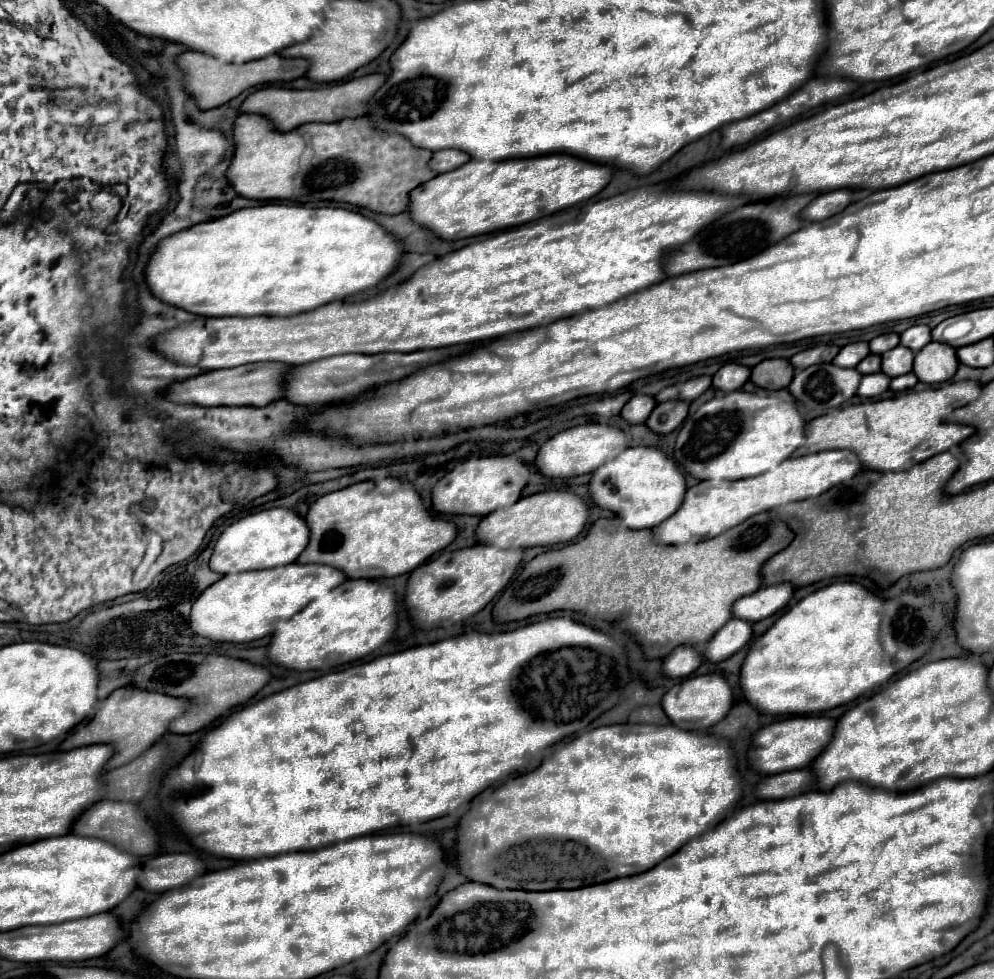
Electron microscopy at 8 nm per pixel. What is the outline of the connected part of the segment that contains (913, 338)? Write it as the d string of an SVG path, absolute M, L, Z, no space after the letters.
M911 326L901 334L901 346L919 352L925 344L931 342L931 328L929 326Z

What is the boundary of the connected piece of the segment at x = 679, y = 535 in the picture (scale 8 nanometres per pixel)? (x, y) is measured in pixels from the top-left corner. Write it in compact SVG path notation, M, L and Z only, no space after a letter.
M827 450L819 454L809 454L801 458L789 458L781 462L777 468L767 470L761 476L743 478L735 482L727 480L711 480L711 482L699 482L691 486L683 498L683 504L679 510L663 520L659 526L653 528L655 540L659 544L687 544L693 540L703 540L711 536L719 536L727 528L733 528L735 524L759 514L767 512L771 508L777 508L781 504L797 502L815 498L829 488L853 478L857 472L861 472L861 464L855 458L855 454L847 450Z

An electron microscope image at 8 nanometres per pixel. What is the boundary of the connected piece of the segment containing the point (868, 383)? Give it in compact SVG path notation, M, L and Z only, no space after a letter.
M877 372L877 374L867 374L861 378L861 384L859 384L859 390L857 390L857 396L861 398L877 398L881 396L883 392L889 390L889 382L891 378L889 376L883 376L883 372Z

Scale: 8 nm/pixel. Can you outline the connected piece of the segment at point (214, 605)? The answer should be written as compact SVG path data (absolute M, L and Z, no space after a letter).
M287 564L271 570L255 570L243 574L227 574L211 584L199 600L193 602L189 624L197 636L215 642L251 642L271 634L277 622L291 618L311 600L327 594L345 580L343 572L319 564Z

